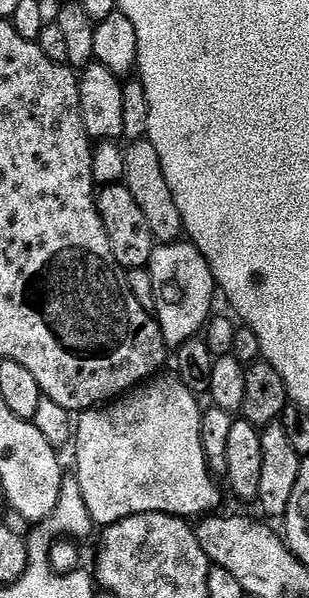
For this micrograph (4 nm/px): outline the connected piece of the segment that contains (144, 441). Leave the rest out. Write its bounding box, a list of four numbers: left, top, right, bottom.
[72,376,218,528]

